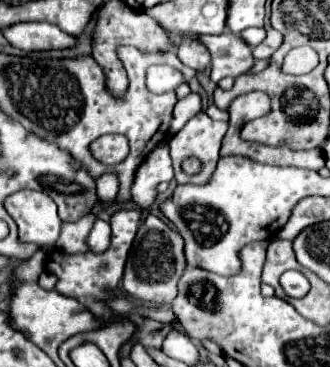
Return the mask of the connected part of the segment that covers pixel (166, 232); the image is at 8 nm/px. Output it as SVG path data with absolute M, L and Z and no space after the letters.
M150 213L140 225L134 245L130 249L122 277L122 289L136 301L148 305L170 305L172 299L178 295L178 281L184 269L186 269L184 239L180 237L178 231L174 231L172 227L168 227L164 221Z

